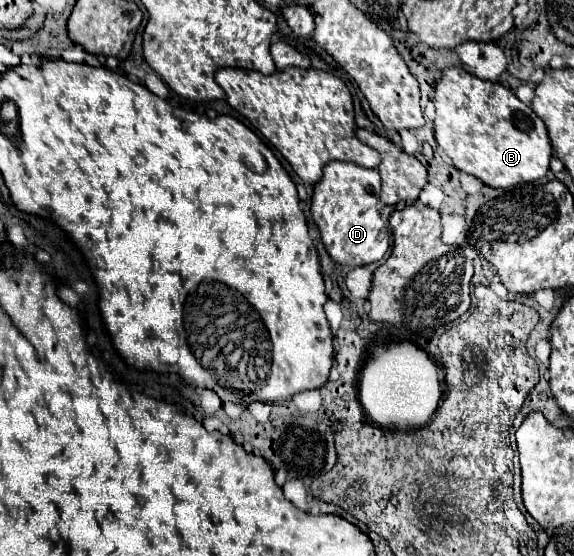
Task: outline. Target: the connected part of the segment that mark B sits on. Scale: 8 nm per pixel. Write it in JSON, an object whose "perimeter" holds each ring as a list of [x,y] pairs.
{"perimeter":[[[450,67],[444,71],[442,79],[436,85],[434,93],[434,107],[436,107],[436,141],[452,159],[454,167],[460,171],[478,177],[484,185],[496,189],[508,189],[518,183],[530,183],[542,179],[550,169],[552,159],[552,145],[546,133],[544,121],[532,111],[530,105],[522,103],[510,89],[500,83],[484,81],[472,77],[462,67]]]}

